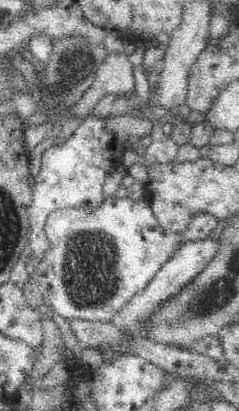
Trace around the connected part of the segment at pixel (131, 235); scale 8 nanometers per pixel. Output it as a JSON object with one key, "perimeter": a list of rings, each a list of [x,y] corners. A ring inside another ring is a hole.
{"perimeter":[[[150,195],[132,199],[126,197],[109,196],[90,212],[80,208],[61,207],[52,210],[48,215],[44,232],[50,240],[50,247],[45,256],[36,264],[36,280],[54,313],[58,313],[66,320],[85,319],[88,321],[110,322],[119,311],[150,283],[162,265],[174,255],[179,247],[187,242],[209,239],[210,233],[218,227],[218,218],[208,212],[193,215],[186,233],[164,231],[150,208]]]}

